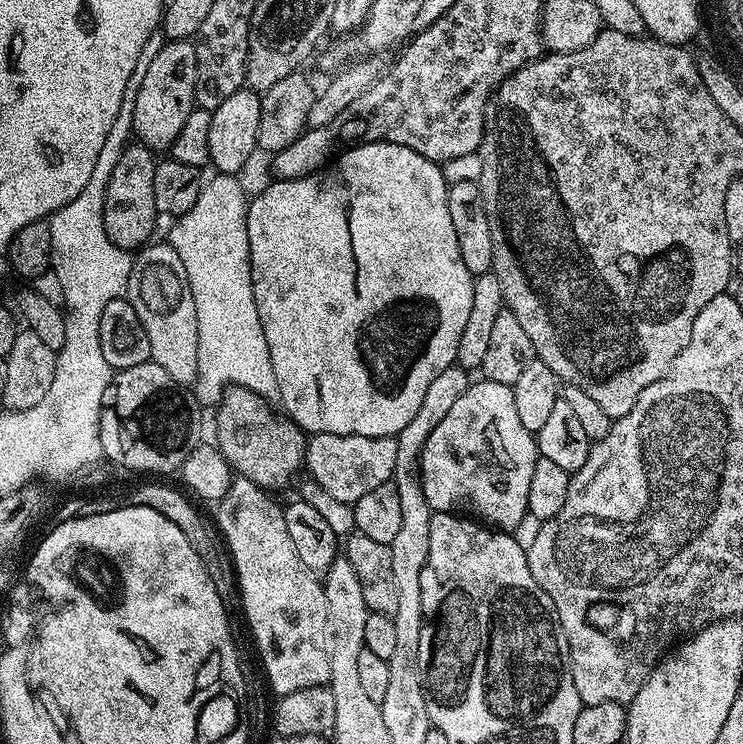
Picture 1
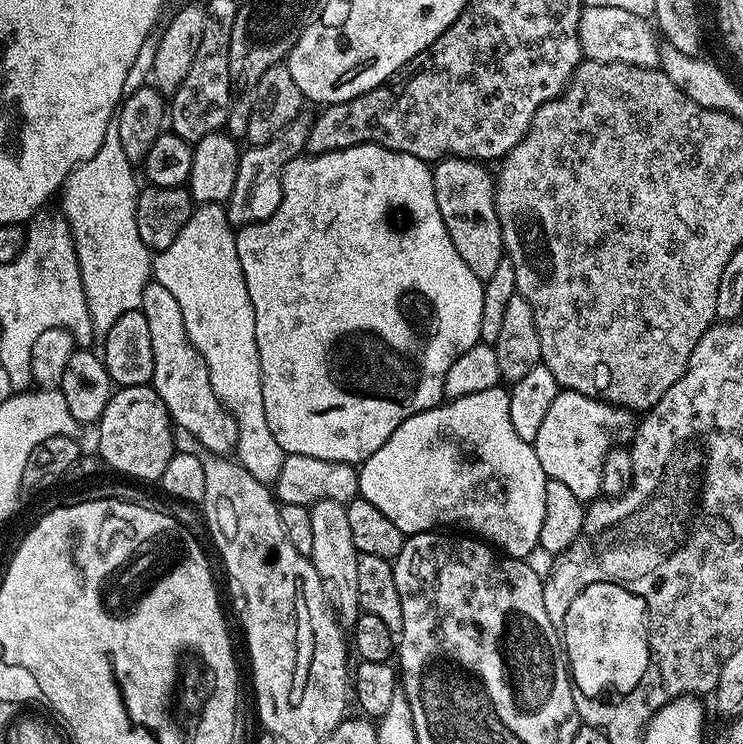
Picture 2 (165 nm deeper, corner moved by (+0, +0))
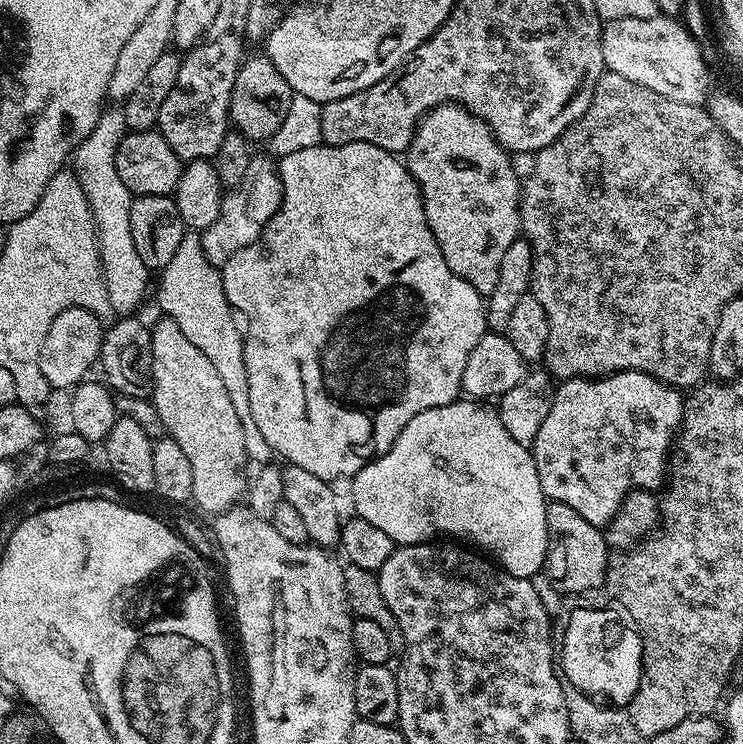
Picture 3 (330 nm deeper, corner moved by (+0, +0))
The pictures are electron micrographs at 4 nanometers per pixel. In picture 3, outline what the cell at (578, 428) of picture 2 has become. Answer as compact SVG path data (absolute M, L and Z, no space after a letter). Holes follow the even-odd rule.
M614 372L611 376L601 376L599 378L585 378L579 376L573 380L562 380L555 385L556 393L550 402L550 414L542 422L542 427L538 429L538 438L534 438L531 446L531 454L534 458L534 466L538 470L538 482L542 482L542 490L545 497L551 502L562 502L562 506L571 506L590 526L603 529L614 518L614 514L622 506L622 502L627 498L629 492L637 490L656 490L665 483L666 469L670 464L670 453L674 448L674 441L679 433L680 424L684 421L684 401L681 389L672 388L669 384L664 384L656 380L650 374L641 372Z

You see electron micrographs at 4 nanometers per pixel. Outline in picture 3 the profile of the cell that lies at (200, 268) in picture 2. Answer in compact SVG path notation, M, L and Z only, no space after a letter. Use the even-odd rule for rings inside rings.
M196 234L185 235L182 246L178 246L178 254L170 258L165 268L159 269L160 285L155 285L154 296L160 303L160 312L174 318L178 328L218 370L222 383L226 386L226 394L230 394L230 402L234 402L234 411L238 414L238 422L242 422L242 438L246 438L246 454L253 465L263 466L273 459L274 453L270 442L262 438L262 430L258 430L254 422L254 413L250 410L250 386L246 382L246 362L244 361L244 334L238 323L238 316L226 298L226 290L222 286L220 268L207 260L203 252L201 237Z

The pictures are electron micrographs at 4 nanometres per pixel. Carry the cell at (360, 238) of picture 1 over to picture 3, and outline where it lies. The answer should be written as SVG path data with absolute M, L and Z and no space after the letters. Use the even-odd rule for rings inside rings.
M321 142L279 157L278 171L284 191L280 209L256 241L230 255L220 268L220 277L230 306L246 325L243 329L246 382L250 386L250 410L258 430L262 430L262 438L270 442L273 453L281 456L284 462L310 470L314 478L337 482L343 476L355 476L370 461L386 454L390 446L394 446L398 434L406 430L410 418L422 414L422 410L434 410L458 399L462 370L466 370L470 350L478 346L488 328L486 300L474 286L470 286L470 282L466 282L466 278L458 278L458 274L446 266L446 258L442 258L442 250L438 250L438 242L426 222L420 188L408 172L407 163L397 153L382 150L370 142L350 142L346 146Z

